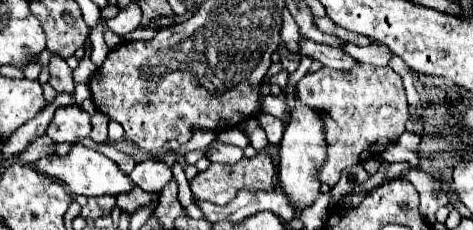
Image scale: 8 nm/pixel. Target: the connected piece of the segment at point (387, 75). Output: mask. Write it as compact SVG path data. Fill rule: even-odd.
M357 64L351 70L321 68L297 82L301 102L323 112L327 136L327 162L323 164L321 182L335 186L347 166L361 164L367 158L377 158L389 144L397 142L405 132L409 120L403 80L389 66L379 68L371 64Z

